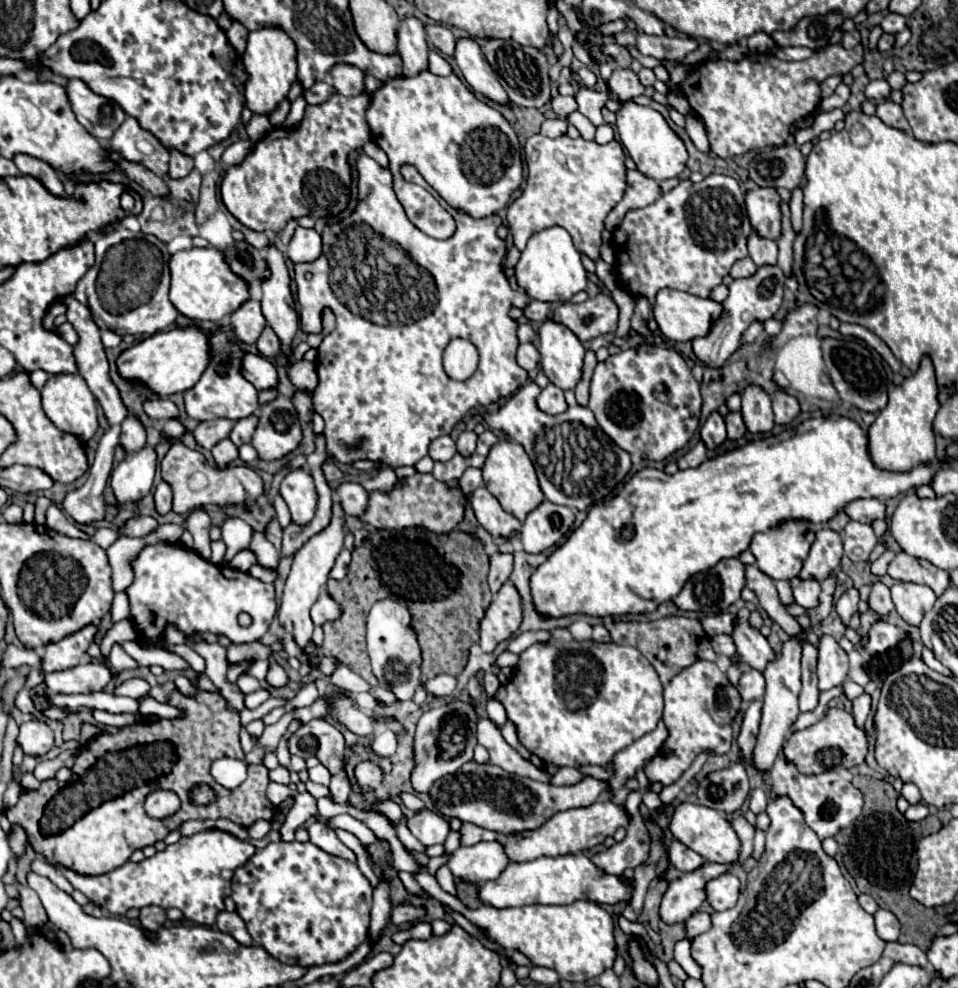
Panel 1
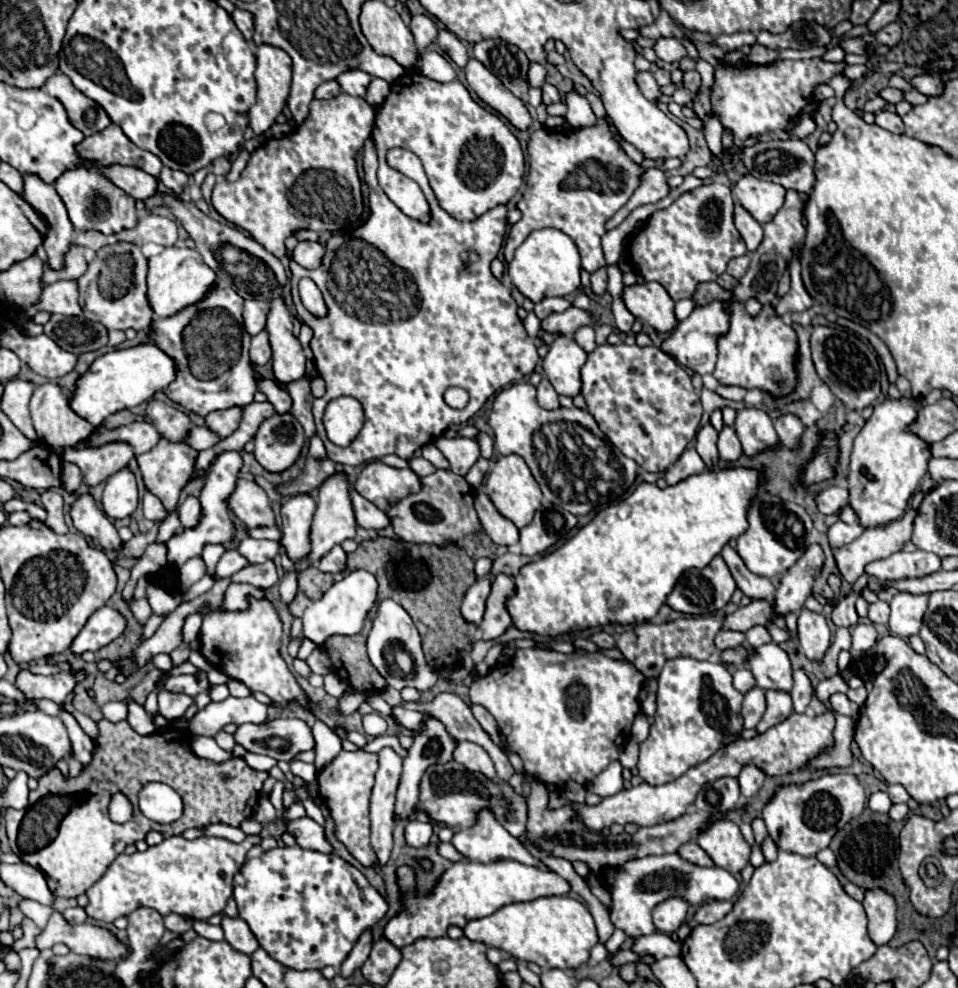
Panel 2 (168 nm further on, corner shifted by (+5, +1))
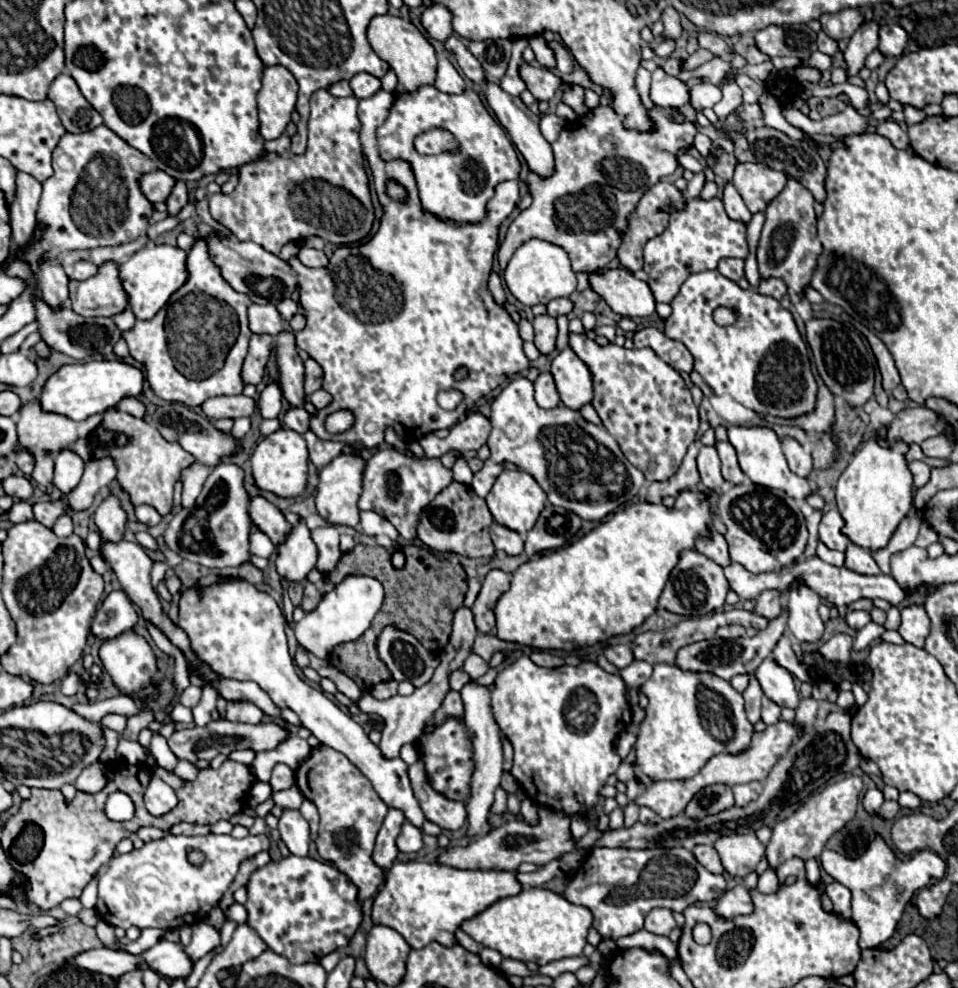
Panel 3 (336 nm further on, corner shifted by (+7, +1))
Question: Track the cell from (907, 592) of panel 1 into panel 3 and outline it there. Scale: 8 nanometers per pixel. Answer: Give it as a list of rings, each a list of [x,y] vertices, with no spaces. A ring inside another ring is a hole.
[[[906,605],[900,609],[902,621],[898,627],[898,633],[904,637],[904,641],[916,645],[916,647],[924,647],[924,639],[930,631],[930,619],[924,611],[922,605]]]

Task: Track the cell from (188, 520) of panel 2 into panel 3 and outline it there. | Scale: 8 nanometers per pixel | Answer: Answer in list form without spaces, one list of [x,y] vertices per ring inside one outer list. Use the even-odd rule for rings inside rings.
[[[194,463],[192,467],[188,467],[186,471],[182,471],[182,507],[192,507],[192,503],[196,501],[206,477],[210,475],[210,467],[204,467],[200,463]]]

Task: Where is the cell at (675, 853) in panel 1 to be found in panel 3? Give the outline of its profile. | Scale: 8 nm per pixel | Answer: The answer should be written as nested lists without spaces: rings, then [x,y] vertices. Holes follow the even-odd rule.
[[[696,845],[692,849],[692,855],[710,873],[724,873],[724,867],[720,865],[720,857],[718,857],[718,853],[716,853],[716,849],[712,845]]]

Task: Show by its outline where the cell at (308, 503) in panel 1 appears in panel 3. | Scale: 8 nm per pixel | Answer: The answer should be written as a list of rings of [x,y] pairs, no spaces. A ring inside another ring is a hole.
[[[300,517],[298,525],[292,525],[284,543],[278,545],[276,569],[288,581],[304,581],[316,565],[316,545],[312,541],[306,519]]]

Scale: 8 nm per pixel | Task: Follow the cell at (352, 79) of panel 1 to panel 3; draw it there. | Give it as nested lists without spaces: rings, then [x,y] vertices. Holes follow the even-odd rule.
[[[360,73],[350,79],[350,87],[352,87],[354,95],[358,99],[362,99],[362,97],[372,97],[380,89],[380,81],[376,77],[372,77],[370,73]]]

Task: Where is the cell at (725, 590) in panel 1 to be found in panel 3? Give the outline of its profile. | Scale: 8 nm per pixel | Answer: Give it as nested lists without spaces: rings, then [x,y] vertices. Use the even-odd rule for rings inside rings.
[[[690,549],[680,555],[680,561],[670,573],[658,605],[684,617],[702,617],[716,609],[722,609],[728,591],[730,587],[728,579],[724,579],[724,569],[718,563],[712,563],[712,559],[708,559],[706,555],[700,555],[696,549]]]

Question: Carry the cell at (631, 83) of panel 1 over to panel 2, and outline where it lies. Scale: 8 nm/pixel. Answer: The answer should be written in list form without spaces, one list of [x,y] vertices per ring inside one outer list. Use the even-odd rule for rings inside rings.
[[[638,73],[638,77],[636,77],[636,83],[638,83],[638,87],[640,87],[642,95],[644,95],[648,101],[652,101],[652,103],[658,103],[658,99],[660,99],[662,91],[660,91],[660,87],[658,87],[656,79],[654,79],[650,73]]]

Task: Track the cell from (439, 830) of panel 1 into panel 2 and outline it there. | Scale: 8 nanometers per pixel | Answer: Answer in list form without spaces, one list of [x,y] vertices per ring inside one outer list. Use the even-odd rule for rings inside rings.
[[[410,819],[406,825],[406,843],[410,847],[424,847],[428,845],[430,837],[432,837],[432,825],[430,823],[422,823],[418,819]]]

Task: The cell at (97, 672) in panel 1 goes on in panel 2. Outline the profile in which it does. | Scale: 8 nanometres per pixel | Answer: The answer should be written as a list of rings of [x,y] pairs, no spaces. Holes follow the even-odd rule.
[[[20,667],[14,687],[18,687],[26,699],[52,699],[64,705],[64,699],[72,693],[74,685],[84,679],[84,673],[58,673],[58,675],[34,675],[26,667]]]

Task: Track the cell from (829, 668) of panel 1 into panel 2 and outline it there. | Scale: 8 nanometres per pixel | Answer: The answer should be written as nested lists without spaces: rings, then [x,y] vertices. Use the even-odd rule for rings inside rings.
[[[802,609],[798,615],[798,645],[810,661],[820,661],[830,647],[830,627],[822,613]]]

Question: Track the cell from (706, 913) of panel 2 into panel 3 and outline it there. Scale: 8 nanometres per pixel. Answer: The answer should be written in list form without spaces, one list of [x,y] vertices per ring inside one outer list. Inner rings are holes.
[[[736,885],[716,901],[714,913],[722,919],[732,919],[736,915],[748,915],[752,913],[752,899],[748,895],[748,889],[744,885]]]

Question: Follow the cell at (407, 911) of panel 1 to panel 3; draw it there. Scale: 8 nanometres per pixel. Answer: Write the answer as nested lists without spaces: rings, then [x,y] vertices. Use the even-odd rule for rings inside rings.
[[[288,855],[280,861],[270,861],[250,875],[246,891],[248,899],[244,907],[248,911],[248,925],[260,935],[260,939],[264,939],[270,951],[292,959],[292,963],[312,963],[320,961],[332,951],[344,951],[364,917],[356,885],[342,871],[336,871],[336,867],[332,867],[330,863],[310,857]]]

